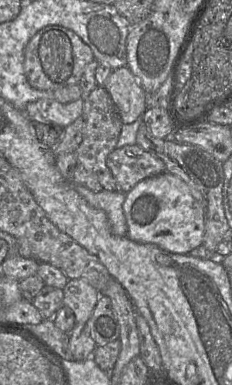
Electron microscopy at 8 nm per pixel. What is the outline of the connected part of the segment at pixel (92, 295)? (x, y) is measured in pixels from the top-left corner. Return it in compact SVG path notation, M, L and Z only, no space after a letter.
M70 279L63 289L63 304L73 312L77 323L90 319L99 297L99 291L85 279Z

